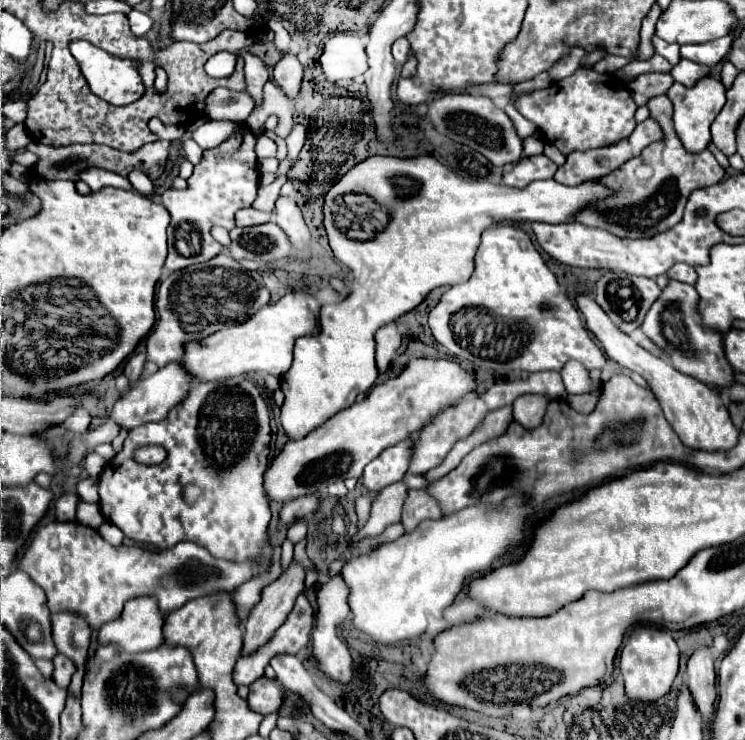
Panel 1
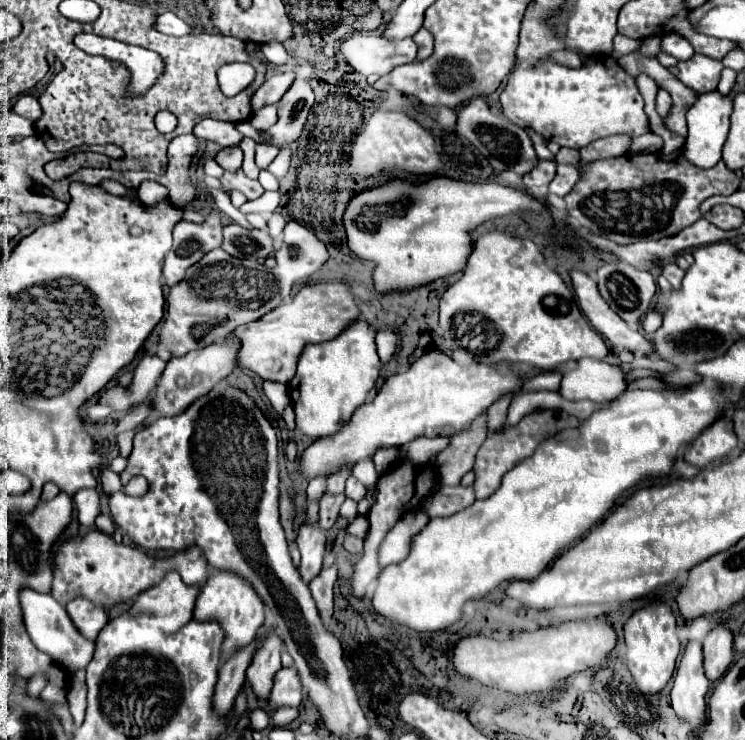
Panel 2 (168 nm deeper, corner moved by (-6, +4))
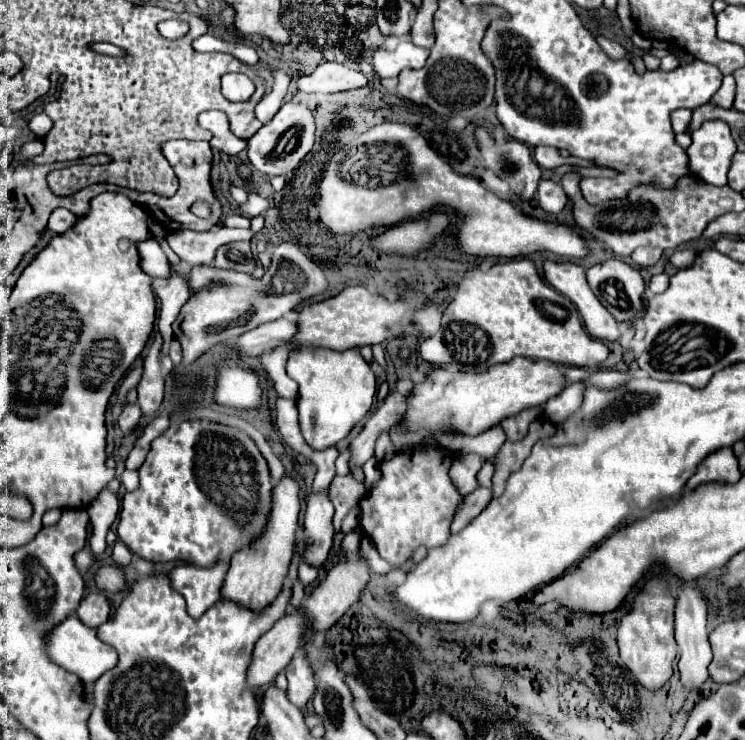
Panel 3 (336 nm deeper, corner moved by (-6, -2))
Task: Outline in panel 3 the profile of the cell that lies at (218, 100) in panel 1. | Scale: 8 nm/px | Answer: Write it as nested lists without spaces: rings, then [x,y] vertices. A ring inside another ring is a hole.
[[[227,73],[221,79],[221,93],[229,101],[247,101],[255,93],[255,83],[243,73]]]

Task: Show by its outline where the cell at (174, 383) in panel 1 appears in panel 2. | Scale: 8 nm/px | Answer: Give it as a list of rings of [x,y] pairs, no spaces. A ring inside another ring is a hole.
[[[227,335],[225,339],[215,341],[215,345],[209,345],[205,349],[197,349],[187,353],[187,357],[171,357],[167,363],[153,395],[153,407],[159,415],[179,415],[191,401],[207,395],[221,379],[225,379],[233,369],[237,367],[237,353],[239,353],[241,341],[235,335]]]

